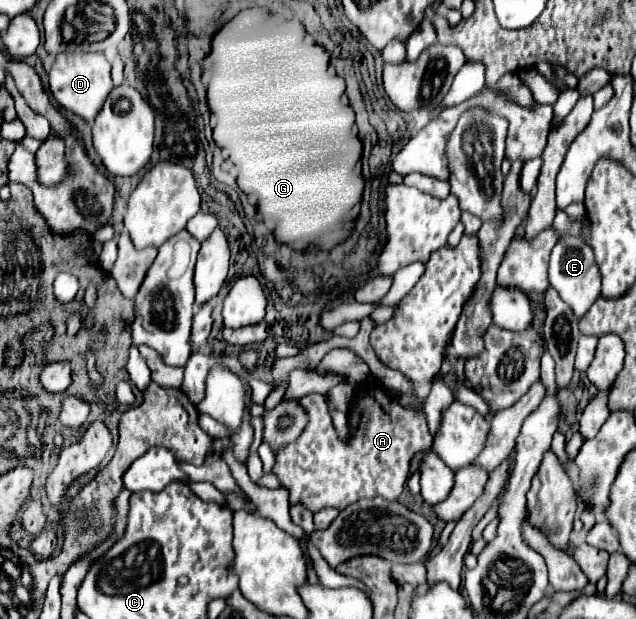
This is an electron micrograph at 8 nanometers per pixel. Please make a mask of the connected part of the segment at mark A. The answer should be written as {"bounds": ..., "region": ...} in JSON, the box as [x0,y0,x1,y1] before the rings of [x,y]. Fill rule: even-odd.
{"bounds":[273,388,433,512],"region":[[[365,388],[357,392],[363,394],[359,406],[349,410],[349,444],[337,438],[327,414],[325,398],[321,394],[307,394],[299,402],[303,402],[303,408],[309,414],[309,424],[297,442],[277,454],[273,472],[279,476],[281,486],[291,492],[289,500],[305,504],[311,512],[321,510],[323,506],[343,510],[351,502],[375,496],[397,500],[409,478],[411,458],[433,442],[421,412],[417,414],[403,408],[395,398],[379,388]]]}

